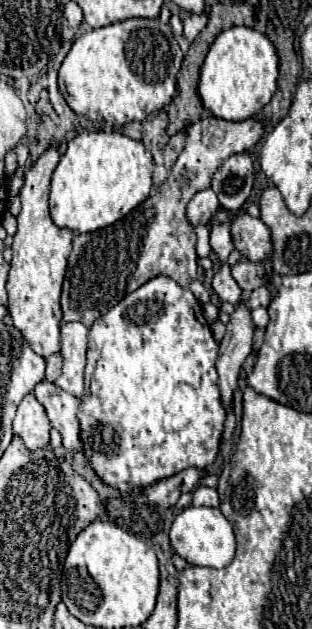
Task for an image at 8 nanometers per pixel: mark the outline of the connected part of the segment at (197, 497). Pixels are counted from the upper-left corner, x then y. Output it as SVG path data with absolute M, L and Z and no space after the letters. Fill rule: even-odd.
M197 487L193 493L193 505L207 505L207 507L219 507L219 495L211 487Z

